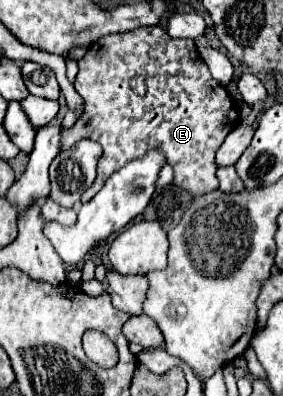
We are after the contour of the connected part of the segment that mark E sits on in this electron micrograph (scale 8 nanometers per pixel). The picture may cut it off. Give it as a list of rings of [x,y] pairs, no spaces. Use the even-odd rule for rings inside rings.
[[[140,26],[128,32],[108,34],[90,44],[84,58],[78,60],[78,68],[74,88],[84,98],[84,114],[78,118],[74,128],[63,128],[60,153],[69,150],[80,138],[92,138],[104,150],[97,165],[96,180],[84,192],[82,202],[90,200],[112,172],[128,162],[134,162],[136,158],[142,158],[142,154],[148,154],[148,150],[160,150],[164,154],[166,164],[174,168],[172,184],[186,190],[194,198],[218,188],[214,154],[224,142],[226,134],[238,126],[240,114],[226,88],[212,78],[206,62],[200,60],[192,40],[174,40],[162,26]],[[134,84],[142,84],[144,90],[138,92]]]

